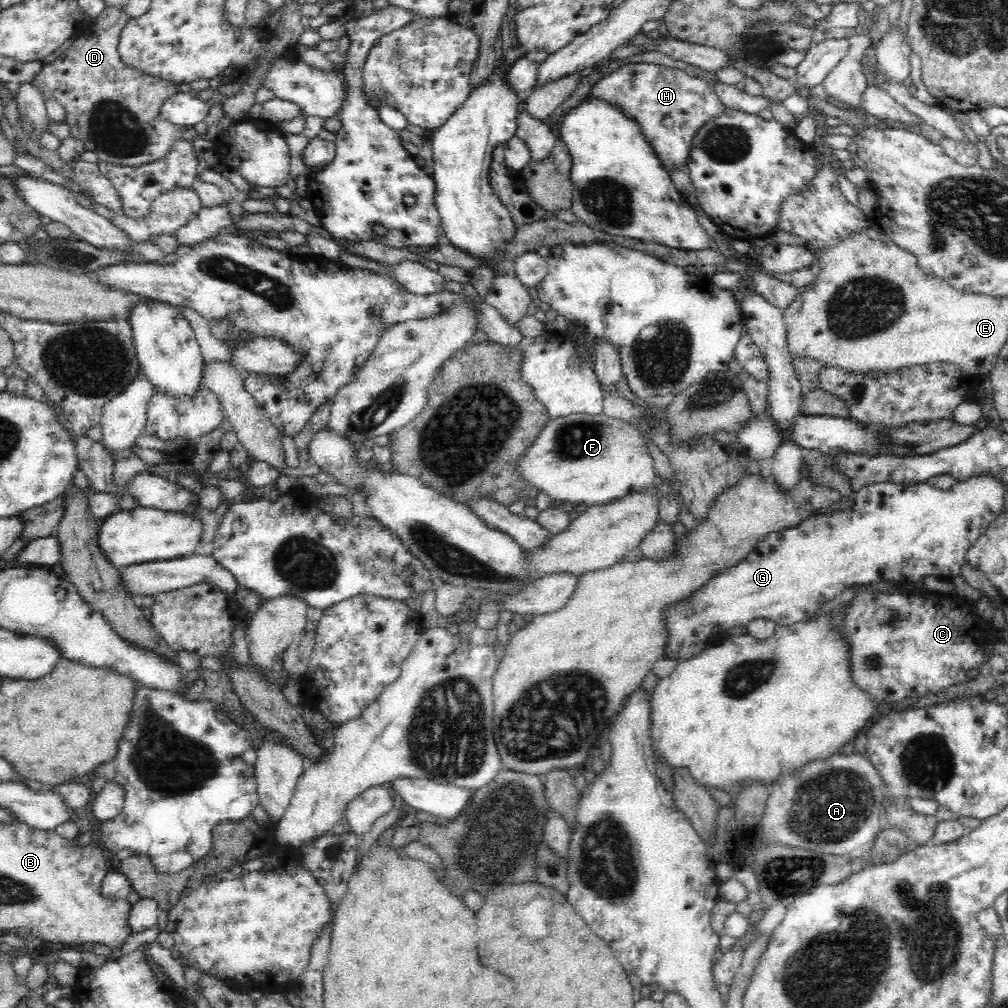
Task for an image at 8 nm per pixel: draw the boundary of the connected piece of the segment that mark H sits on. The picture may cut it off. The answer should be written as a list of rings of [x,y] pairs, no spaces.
[[[646,62],[626,63],[602,76],[586,97],[602,97],[612,101],[634,117],[642,125],[646,139],[656,149],[662,165],[668,170],[686,168],[685,162],[694,133],[725,108],[704,79],[680,69]]]

